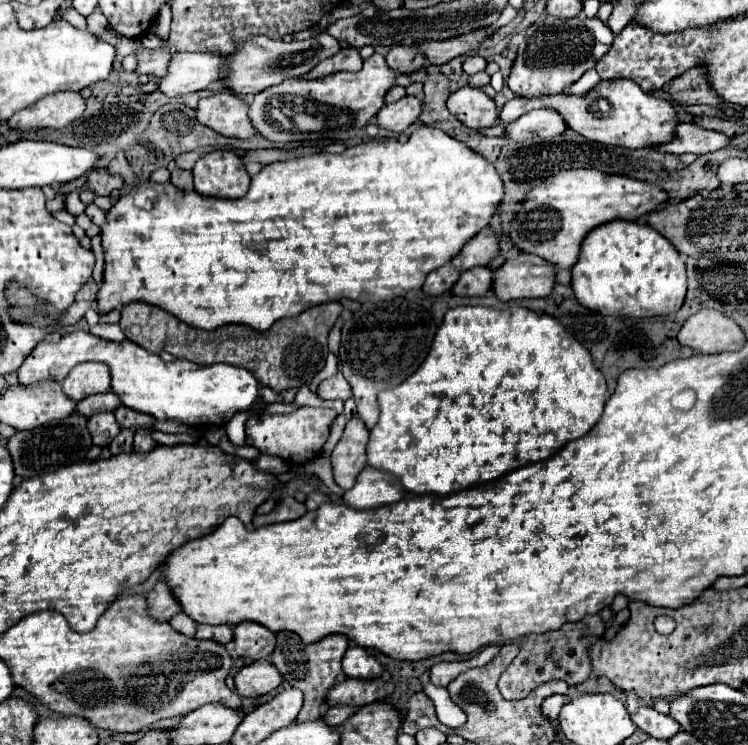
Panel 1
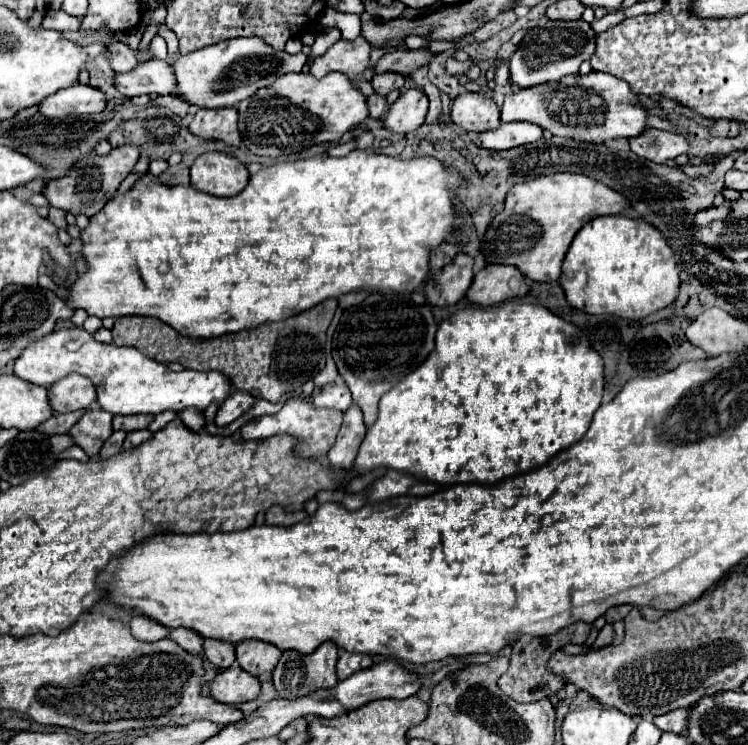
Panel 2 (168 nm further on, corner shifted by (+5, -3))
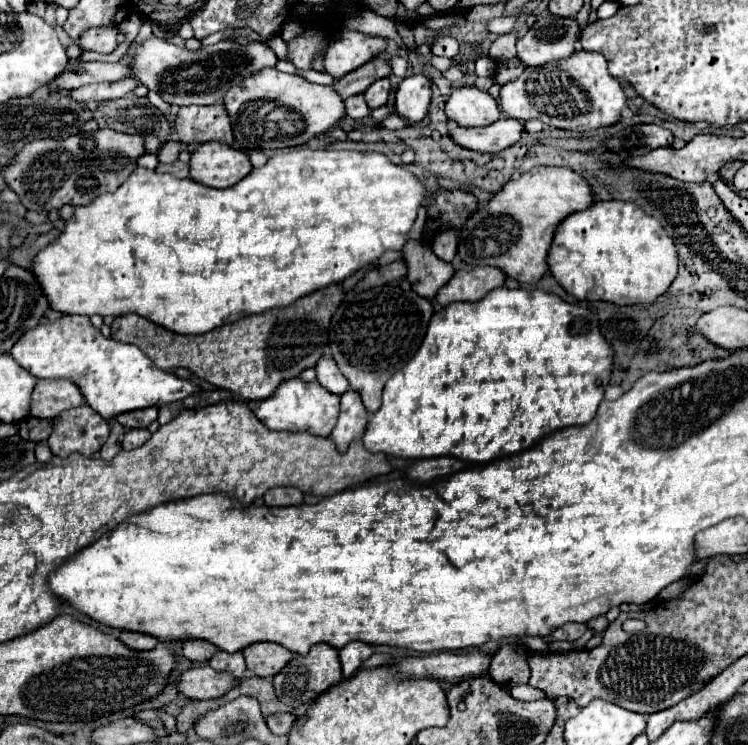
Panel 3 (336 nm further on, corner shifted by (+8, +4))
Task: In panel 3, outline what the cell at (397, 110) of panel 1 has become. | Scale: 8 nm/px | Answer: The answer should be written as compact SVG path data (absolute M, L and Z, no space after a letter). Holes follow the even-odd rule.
M414 74L402 80L396 92L396 112L410 124L420 122L430 104L430 82L424 74Z

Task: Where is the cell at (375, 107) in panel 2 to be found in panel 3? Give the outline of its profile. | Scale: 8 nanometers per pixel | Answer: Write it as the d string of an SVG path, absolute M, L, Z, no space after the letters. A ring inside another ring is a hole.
M362 94L346 98L344 104L346 104L346 114L350 118L366 118L366 116L370 116L370 106L366 104L366 100L364 100Z

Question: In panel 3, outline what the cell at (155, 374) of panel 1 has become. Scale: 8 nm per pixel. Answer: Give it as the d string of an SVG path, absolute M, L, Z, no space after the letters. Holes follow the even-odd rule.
M62 316L54 322L42 322L32 332L26 332L10 350L12 358L26 368L34 378L70 378L82 390L88 406L106 420L120 412L140 410L148 406L164 406L184 400L200 390L190 378L178 378L174 372L160 370L134 344L124 344L114 338L104 338L90 324L88 316Z

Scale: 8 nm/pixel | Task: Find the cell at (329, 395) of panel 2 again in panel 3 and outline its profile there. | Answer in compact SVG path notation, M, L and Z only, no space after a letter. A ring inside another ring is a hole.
M322 358L320 364L316 364L316 378L318 382L332 394L344 394L348 390L348 380L342 376L342 372L336 368L336 362L330 358Z

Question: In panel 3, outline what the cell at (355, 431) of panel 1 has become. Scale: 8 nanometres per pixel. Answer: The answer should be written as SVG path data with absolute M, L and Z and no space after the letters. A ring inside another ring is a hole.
M348 390L340 398L340 416L330 438L334 440L338 452L346 452L352 440L362 438L368 424L368 412L364 410L358 392Z

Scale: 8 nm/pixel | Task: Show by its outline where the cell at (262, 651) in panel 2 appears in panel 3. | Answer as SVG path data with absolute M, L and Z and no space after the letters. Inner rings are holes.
M274 642L250 644L242 650L242 654L246 658L246 668L256 676L276 676L276 672L280 672L280 668L292 660L292 652Z

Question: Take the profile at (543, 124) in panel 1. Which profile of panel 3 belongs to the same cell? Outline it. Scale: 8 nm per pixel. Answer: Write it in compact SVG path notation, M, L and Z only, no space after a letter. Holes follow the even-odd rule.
M500 118L490 126L480 128L454 128L450 136L456 144L464 148L472 148L478 152L500 152L512 144L516 144L524 134L524 124L520 120Z

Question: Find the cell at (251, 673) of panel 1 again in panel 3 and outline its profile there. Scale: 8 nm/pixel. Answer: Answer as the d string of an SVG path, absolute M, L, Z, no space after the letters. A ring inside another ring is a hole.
M210 666L190 668L178 680L178 690L192 700L220 698L234 686L238 686L238 678L232 672L218 672Z

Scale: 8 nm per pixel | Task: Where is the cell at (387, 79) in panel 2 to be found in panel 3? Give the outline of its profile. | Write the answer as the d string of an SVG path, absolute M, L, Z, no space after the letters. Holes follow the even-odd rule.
M380 78L376 80L366 92L364 92L364 98L368 100L368 106L370 108L378 108L378 106L384 106L386 100L388 100L388 92L390 92L390 78Z

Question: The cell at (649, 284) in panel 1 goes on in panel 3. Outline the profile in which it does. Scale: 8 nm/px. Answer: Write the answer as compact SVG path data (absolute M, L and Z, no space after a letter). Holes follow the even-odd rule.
M598 200L592 208L576 212L560 224L560 232L556 232L552 252L548 254L548 264L558 284L578 300L604 300L618 306L632 306L650 304L668 290L678 272L678 254L672 238L664 232L660 222L648 216L642 208L632 202Z

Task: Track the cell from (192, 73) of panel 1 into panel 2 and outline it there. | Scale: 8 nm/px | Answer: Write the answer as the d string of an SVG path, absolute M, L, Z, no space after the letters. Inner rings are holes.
M145 61L127 73L115 73L113 85L125 97L137 95L171 95L177 87L175 75L167 61Z

